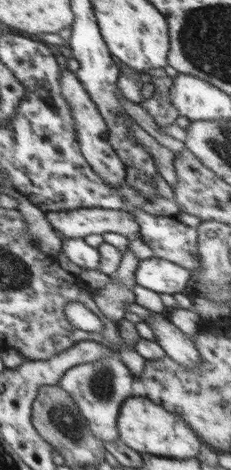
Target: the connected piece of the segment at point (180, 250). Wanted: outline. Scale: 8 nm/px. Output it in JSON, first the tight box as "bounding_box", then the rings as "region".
{"bounding_box":[128,207,200,272],"region":[[[136,207],[128,211],[133,214],[139,226],[140,237],[155,256],[191,272],[200,268],[198,235],[194,228],[188,228],[174,216],[156,216]]]}

